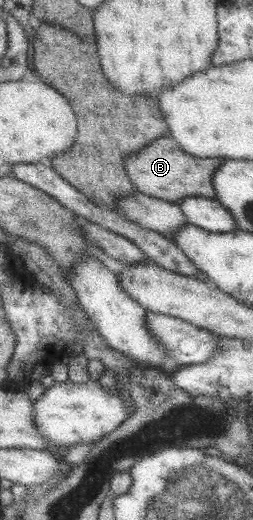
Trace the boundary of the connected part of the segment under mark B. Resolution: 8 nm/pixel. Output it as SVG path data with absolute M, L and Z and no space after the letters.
M162 137L150 143L148 147L141 148L133 155L128 155L125 167L129 172L137 190L141 193L158 197L170 202L178 202L186 197L217 198L217 189L213 185L213 176L225 158L192 156L186 152L174 137Z

